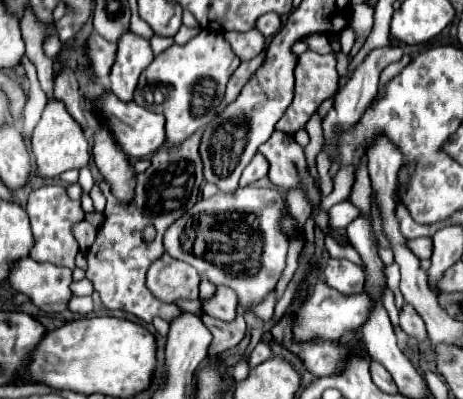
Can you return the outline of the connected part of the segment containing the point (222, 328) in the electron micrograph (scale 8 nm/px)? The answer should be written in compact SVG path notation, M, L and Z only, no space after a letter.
M237 307L237 317L229 323L203 315L203 323L213 333L213 343L211 343L211 349L209 349L209 357L235 347L245 337L245 319L243 319L243 315L245 315L245 311L241 307Z

